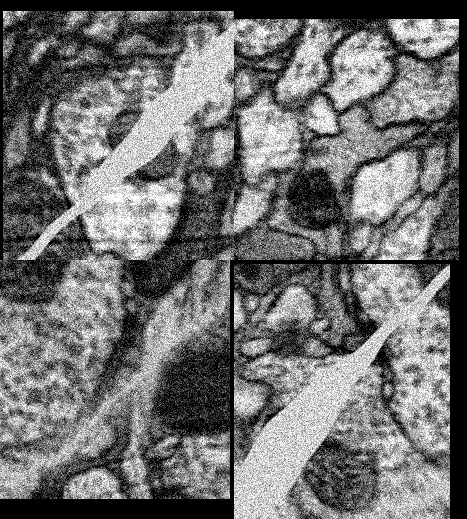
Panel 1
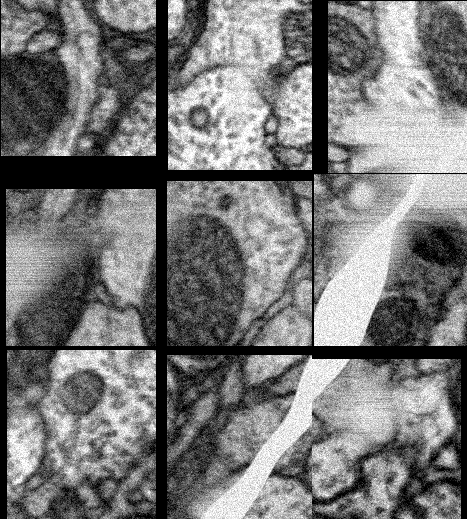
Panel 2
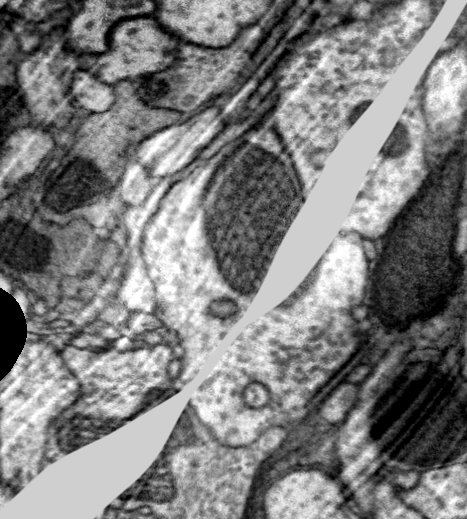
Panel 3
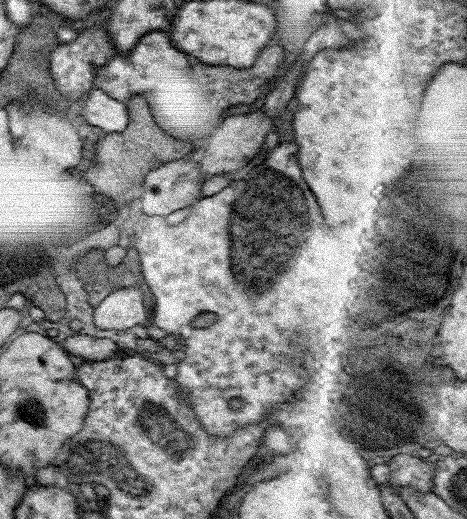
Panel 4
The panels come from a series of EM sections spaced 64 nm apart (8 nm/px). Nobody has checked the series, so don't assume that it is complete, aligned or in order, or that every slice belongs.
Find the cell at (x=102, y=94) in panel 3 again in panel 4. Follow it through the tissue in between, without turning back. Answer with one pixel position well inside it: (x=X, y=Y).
(x=111, y=116)

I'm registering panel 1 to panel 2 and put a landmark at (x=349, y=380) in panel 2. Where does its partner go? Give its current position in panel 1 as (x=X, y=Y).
(x=340, y=163)

